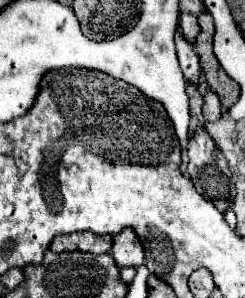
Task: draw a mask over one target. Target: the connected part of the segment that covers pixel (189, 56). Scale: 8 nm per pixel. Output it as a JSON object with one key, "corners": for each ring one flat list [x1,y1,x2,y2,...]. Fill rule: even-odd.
{"corners":[[181,31,175,33,175,45,177,45,177,57,181,63,181,71,189,83,199,83,201,77,201,67,199,67,199,57,195,53,195,47,183,39]]}

